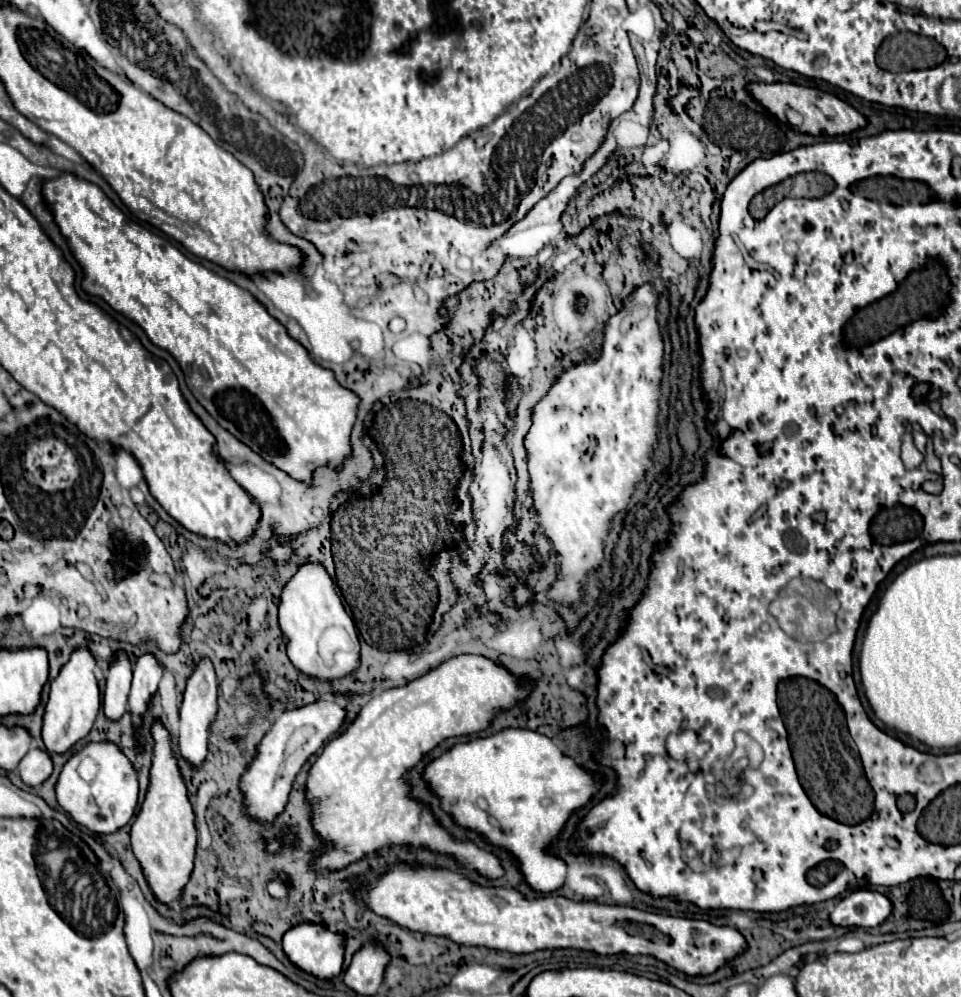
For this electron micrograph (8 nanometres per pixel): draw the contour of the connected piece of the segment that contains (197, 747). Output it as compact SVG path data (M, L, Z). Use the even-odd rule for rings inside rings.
M202 657L194 671L188 675L186 681L186 691L184 691L184 699L182 699L182 707L180 707L180 735L178 735L178 745L180 745L180 753L194 765L202 765L204 757L206 757L206 747L208 747L208 727L216 715L216 675L214 675L214 667L212 661L208 657Z

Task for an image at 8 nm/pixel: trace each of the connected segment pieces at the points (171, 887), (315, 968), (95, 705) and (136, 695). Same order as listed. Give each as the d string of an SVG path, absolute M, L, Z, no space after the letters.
M160 719L152 723L150 733L154 739L150 785L146 791L146 799L132 825L132 849L144 869L144 875L148 877L152 893L156 895L158 901L168 903L180 897L182 887L186 885L192 873L196 827L194 827L194 811L188 799L188 789L182 771L178 767L176 755L172 751L172 735L162 725Z
M304 921L304 923L298 923L286 931L286 935L282 939L282 947L284 947L284 953L288 955L288 959L294 965L298 965L300 969L304 969L306 973L312 973L320 979L332 979L342 971L346 935L328 929L324 923Z
M78 647L62 665L58 677L50 683L50 697L42 717L42 741L50 753L64 753L92 729L92 723L100 711L100 687L94 677L94 669L96 659L90 649Z
M146 653L140 655L134 663L134 679L132 679L132 691L130 691L130 713L136 717L136 725L140 723L140 715L146 711L150 697L156 693L160 677L164 673L162 663L156 659L156 655Z

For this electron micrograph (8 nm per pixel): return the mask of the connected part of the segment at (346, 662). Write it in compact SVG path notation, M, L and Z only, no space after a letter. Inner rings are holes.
M306 561L286 581L280 593L280 629L288 637L288 657L304 673L318 679L338 679L358 665L358 633L354 621L344 611L334 581L322 561Z

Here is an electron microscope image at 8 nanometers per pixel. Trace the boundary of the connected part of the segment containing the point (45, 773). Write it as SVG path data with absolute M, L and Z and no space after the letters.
M32 747L20 761L20 777L26 785L30 787L36 787L40 785L44 779L50 777L52 773L52 759L48 755L48 751L44 749L38 749L38 747Z

